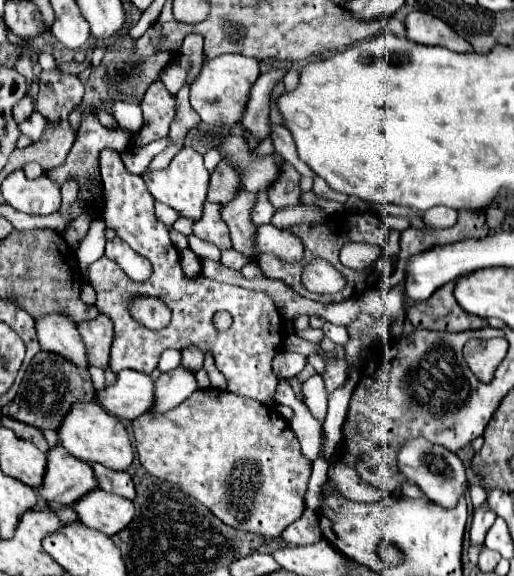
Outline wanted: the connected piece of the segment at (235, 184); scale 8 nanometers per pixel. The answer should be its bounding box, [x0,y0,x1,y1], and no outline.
[208,163,240,203]

